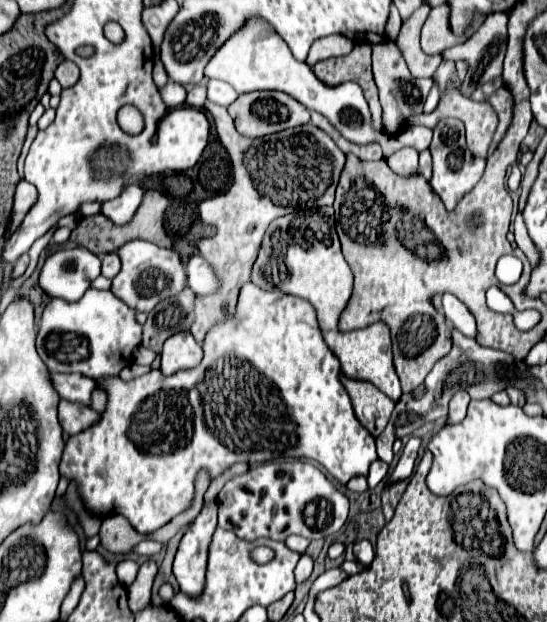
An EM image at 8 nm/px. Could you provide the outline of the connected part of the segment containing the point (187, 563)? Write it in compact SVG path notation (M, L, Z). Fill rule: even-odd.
M209 504L203 506L201 514L193 520L189 530L181 538L173 562L173 574L177 578L179 590L187 596L199 598L199 594L203 594L207 548L215 528L217 528L217 504Z

